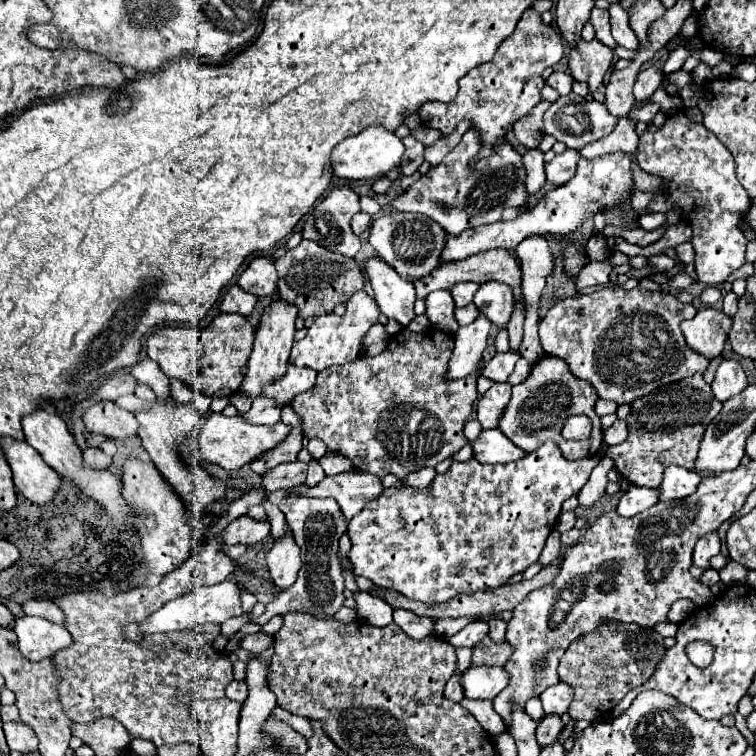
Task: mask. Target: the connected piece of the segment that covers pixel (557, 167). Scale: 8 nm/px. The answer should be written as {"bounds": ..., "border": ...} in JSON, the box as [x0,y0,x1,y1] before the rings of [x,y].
{"bounds":[545,149,581,185],"border":[[[567,149],[561,155],[555,155],[555,159],[545,165],[547,181],[553,183],[553,185],[567,183],[573,177],[573,171],[575,171],[579,159],[581,159],[581,155],[577,151],[573,151],[573,149]]]}

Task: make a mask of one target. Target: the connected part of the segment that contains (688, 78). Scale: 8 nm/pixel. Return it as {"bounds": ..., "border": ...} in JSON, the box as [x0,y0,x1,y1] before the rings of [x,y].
{"bounds":[668,69,693,91],"border":[[[680,69],[668,76],[668,82],[675,83],[679,91],[681,91],[685,86],[693,82],[693,77],[691,73],[685,72],[682,69]]]}

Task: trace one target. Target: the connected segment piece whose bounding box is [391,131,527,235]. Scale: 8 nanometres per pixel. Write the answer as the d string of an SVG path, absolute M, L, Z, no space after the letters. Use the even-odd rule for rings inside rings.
M467 131L461 139L461 143L445 157L445 161L437 167L431 167L427 175L423 175L417 183L413 183L407 191L403 191L399 197L391 201L391 207L395 211L405 213L425 213L427 217L435 219L441 227L445 227L447 233L459 235L461 231L469 229L469 219L477 213L487 213L495 205L505 203L505 199L527 199L525 195L525 167L521 163L521 155L513 149L511 143L501 143L497 147L497 153L489 159L481 159L477 163L475 171L469 171L467 161L477 155L481 149L477 131ZM443 205L447 205L449 211L443 211Z

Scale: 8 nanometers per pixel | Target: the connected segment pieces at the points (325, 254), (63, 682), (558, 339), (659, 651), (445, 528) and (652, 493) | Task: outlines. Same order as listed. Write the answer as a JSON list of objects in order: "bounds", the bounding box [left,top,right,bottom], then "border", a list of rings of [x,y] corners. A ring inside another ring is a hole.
[{"bounds":[275,241,365,317],"border":[[[301,241],[295,249],[289,249],[281,259],[275,263],[277,273],[279,273],[279,299],[285,303],[291,303],[299,309],[299,317],[319,317],[323,313],[333,313],[335,305],[347,303],[347,299],[361,291],[365,287],[365,275],[355,263],[355,259],[337,255],[317,243],[311,241]]]},{"bounds":[53,535,233,747],"border":[[[221,535],[199,545],[199,555],[187,559],[191,565],[177,567],[155,587],[135,587],[113,597],[105,597],[99,591],[85,591],[55,599],[67,617],[65,627],[73,635],[73,645],[53,657],[59,679],[59,703],[63,707],[65,697],[67,707],[63,707],[63,711],[73,723],[91,723],[99,717],[113,717],[127,729],[131,739],[141,737],[155,747],[177,743],[193,743],[199,747],[197,721],[177,697],[187,693],[199,700],[225,697],[225,687],[233,681],[233,671],[227,655],[213,647],[215,637],[221,633],[221,625],[205,623],[171,635],[143,635],[141,643],[129,641],[123,635],[123,627],[131,621],[143,623],[167,601],[189,593],[199,585],[209,587],[225,581],[233,573],[233,561],[221,553],[221,547]],[[213,565],[223,565],[223,571],[227,573],[213,573]]]},{"bounds":[539,287,709,405],"border":[[[635,287],[631,291],[599,289],[591,295],[575,295],[555,303],[539,323],[539,337],[543,349],[553,357],[561,357],[575,377],[589,381],[597,389],[601,399],[611,399],[621,405],[631,403],[637,397],[649,395],[657,387],[707,371],[709,359],[695,353],[685,343],[685,337],[679,329],[681,321],[693,319],[695,313],[697,309],[693,305],[679,303],[677,297],[667,291],[659,293],[641,287]]]},{"bounds":[559,623,665,721],"border":[[[607,623],[573,641],[559,663],[559,679],[575,691],[569,715],[573,719],[593,721],[595,717],[609,713],[631,689],[643,685],[655,673],[665,651],[663,637],[657,631],[641,629],[633,623]]]},{"bounds":[347,441,597,605],"border":[[[549,441],[523,459],[505,465],[483,465],[477,463],[477,459],[465,463],[453,461],[449,471],[437,475],[427,489],[385,489],[379,499],[367,503],[363,511],[349,521],[347,533],[353,543],[349,553],[353,573],[367,577],[379,587],[393,587],[401,595],[429,605],[445,603],[453,595],[501,587],[511,575],[525,571],[539,559],[551,525],[557,523],[557,515],[561,513],[561,503],[579,493],[597,463],[597,455],[569,461],[561,449]]]},{"bounds":[617,487,659,517],"border":[[[629,487],[617,505],[617,513],[623,517],[633,517],[649,507],[653,507],[659,501],[657,489],[643,489],[643,487]]]}]

